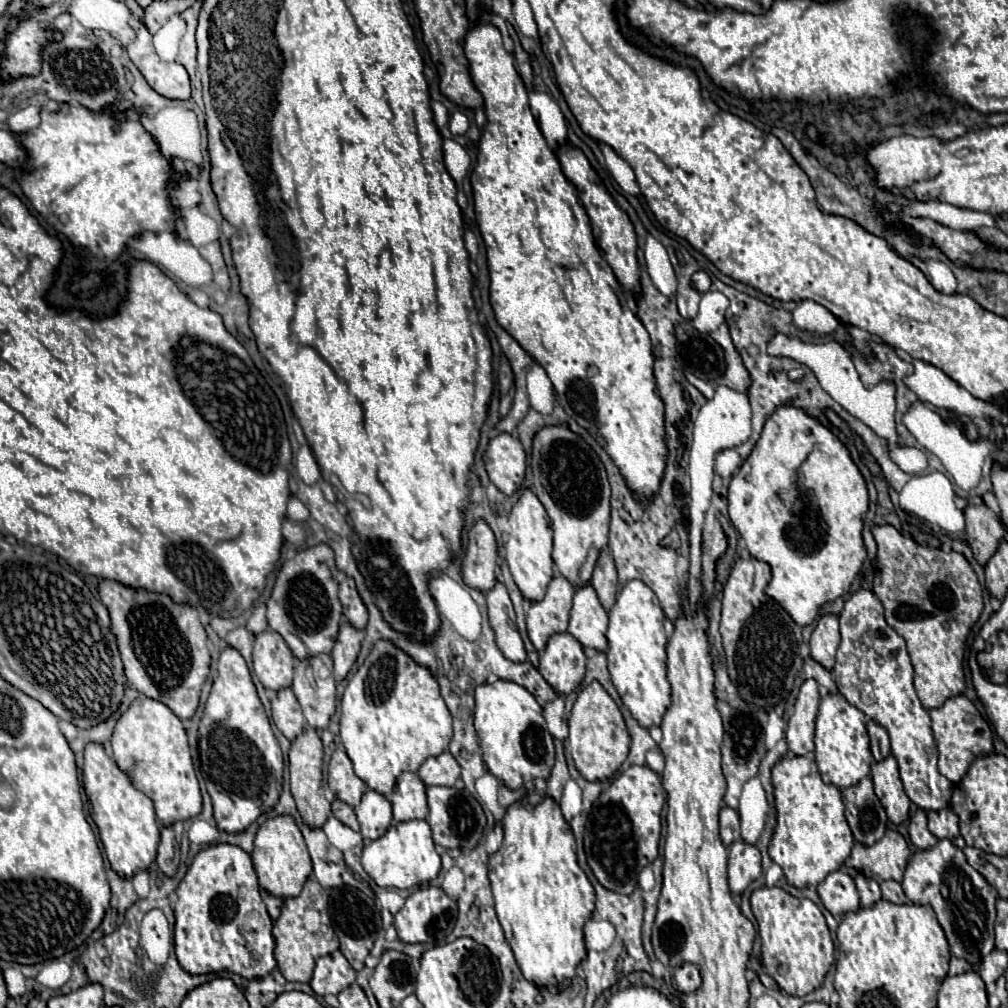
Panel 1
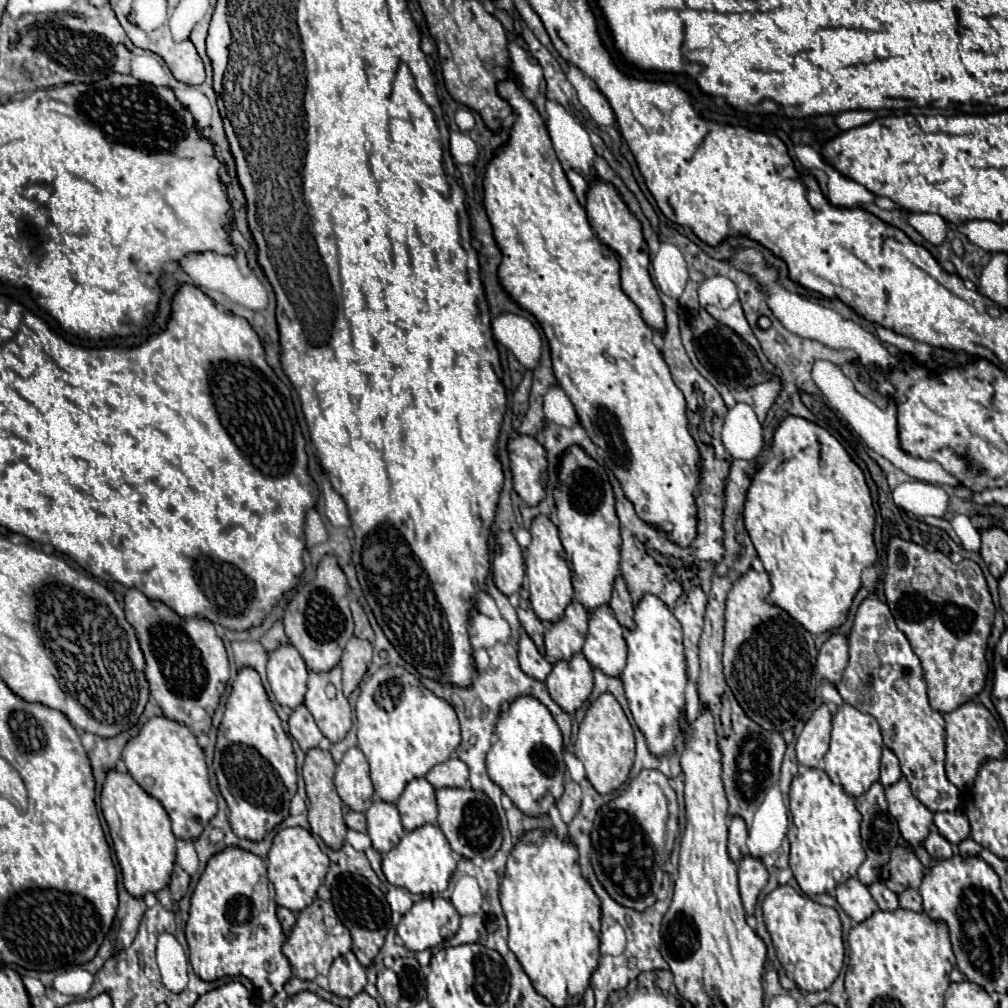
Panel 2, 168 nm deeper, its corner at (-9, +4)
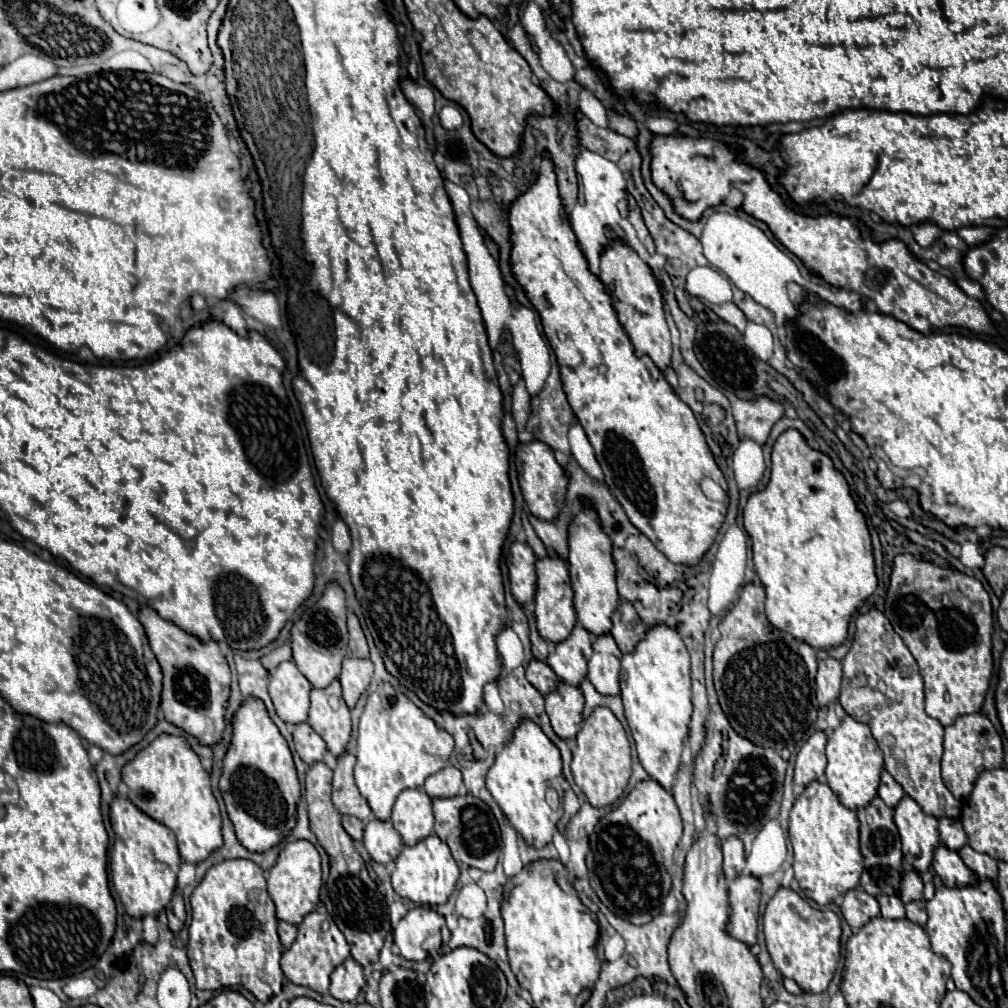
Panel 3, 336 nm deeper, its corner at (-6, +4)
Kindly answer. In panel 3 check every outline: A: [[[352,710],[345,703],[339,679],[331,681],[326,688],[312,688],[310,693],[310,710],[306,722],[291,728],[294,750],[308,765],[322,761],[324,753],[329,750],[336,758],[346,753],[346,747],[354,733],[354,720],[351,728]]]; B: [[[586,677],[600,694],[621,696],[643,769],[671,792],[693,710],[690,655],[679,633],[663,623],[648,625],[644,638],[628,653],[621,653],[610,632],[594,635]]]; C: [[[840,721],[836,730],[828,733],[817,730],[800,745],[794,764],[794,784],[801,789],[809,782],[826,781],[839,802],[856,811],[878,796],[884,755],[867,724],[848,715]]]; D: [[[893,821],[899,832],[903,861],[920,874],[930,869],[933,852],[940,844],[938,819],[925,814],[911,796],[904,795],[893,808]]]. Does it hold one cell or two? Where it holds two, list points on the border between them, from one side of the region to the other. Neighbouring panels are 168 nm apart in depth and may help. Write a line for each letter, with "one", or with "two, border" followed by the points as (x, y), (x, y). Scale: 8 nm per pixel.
A: two, border (306, 720), (318, 735), (328, 749)
B: two, border (622, 653), (619, 670), (620, 694)
C: two, border (827, 733), (825, 743), (827, 762), (824, 770), (826, 780)
D: one

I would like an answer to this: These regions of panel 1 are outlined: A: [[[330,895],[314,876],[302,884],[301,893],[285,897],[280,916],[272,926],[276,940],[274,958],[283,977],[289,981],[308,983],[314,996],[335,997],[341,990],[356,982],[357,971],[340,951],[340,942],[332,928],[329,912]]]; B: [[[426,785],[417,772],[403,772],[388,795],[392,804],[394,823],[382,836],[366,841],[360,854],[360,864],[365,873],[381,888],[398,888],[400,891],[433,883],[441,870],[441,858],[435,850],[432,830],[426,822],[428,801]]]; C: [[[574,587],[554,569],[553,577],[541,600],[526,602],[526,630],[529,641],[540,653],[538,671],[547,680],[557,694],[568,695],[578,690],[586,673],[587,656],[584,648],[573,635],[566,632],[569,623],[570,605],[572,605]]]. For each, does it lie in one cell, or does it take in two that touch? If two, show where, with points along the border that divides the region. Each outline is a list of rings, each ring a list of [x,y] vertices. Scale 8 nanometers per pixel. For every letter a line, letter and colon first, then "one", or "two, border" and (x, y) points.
A: two, border (339, 949), (321, 955), (315, 961), (312, 976), (308, 982)
B: two, border (425, 819), (413, 818), (405, 821), (394, 821)
C: two, border (565, 631), (553, 633), (546, 640), (542, 653)

